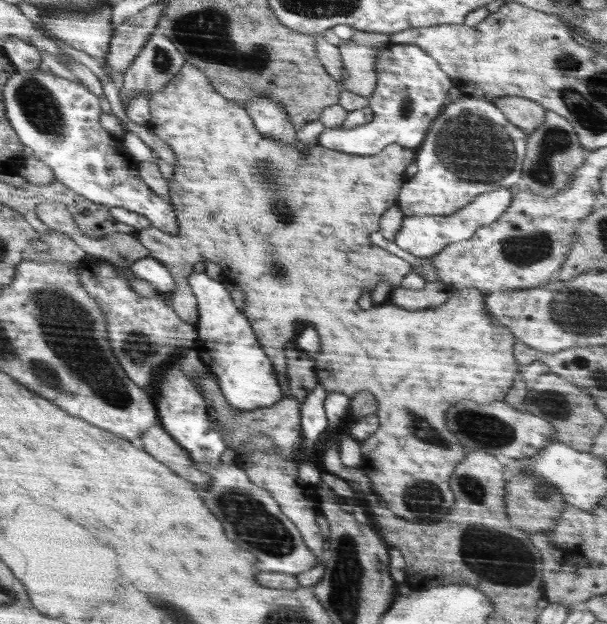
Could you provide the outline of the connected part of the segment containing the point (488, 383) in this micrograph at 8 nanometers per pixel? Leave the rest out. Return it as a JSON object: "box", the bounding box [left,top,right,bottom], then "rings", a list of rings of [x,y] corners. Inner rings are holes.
{"box":[135,63,519,525],"rings":[[[187,63],[173,80],[170,80],[149,98],[148,103],[150,120],[146,125],[147,128],[153,130],[157,136],[171,147],[179,162],[177,166],[173,166],[173,180],[168,182],[170,203],[174,206],[174,211],[177,214],[179,232],[178,234],[170,234],[170,231],[163,231],[159,230],[158,227],[149,226],[138,231],[135,237],[149,250],[148,256],[166,264],[167,268],[171,270],[170,273],[177,279],[177,290],[170,295],[173,309],[183,321],[195,324],[198,319],[198,306],[187,278],[190,277],[196,263],[201,262],[201,260],[215,262],[221,269],[223,268],[223,272],[227,276],[233,276],[234,284],[237,284],[245,292],[247,318],[250,319],[255,334],[261,339],[266,355],[271,359],[271,362],[274,362],[275,371],[278,371],[278,378],[281,378],[282,390],[285,395],[290,394],[290,386],[284,350],[291,341],[297,342],[297,326],[299,324],[308,322],[309,325],[312,325],[317,331],[318,340],[321,342],[318,346],[317,360],[315,360],[317,384],[320,384],[328,394],[342,392],[353,396],[355,393],[362,392],[362,390],[368,390],[376,398],[378,409],[375,415],[379,419],[378,429],[370,437],[359,440],[362,452],[362,462],[359,468],[371,479],[373,493],[383,499],[387,503],[387,507],[393,510],[399,518],[405,518],[407,522],[415,522],[419,525],[441,522],[442,518],[450,513],[455,503],[449,485],[451,474],[453,474],[455,466],[467,457],[467,454],[474,454],[467,447],[462,446],[462,443],[457,439],[457,435],[451,434],[451,431],[447,430],[449,428],[449,425],[445,424],[447,412],[449,412],[451,405],[457,405],[459,401],[472,400],[481,404],[503,401],[514,384],[514,378],[519,371],[519,364],[514,357],[515,336],[509,327],[506,327],[502,322],[499,322],[499,319],[489,313],[486,309],[486,295],[479,289],[473,287],[458,289],[454,295],[447,299],[447,302],[439,306],[427,307],[426,312],[420,310],[409,311],[388,303],[381,305],[379,308],[366,311],[356,303],[363,290],[371,290],[372,292],[379,280],[387,280],[391,287],[396,288],[400,286],[403,277],[411,272],[409,262],[405,262],[402,258],[387,252],[380,246],[375,246],[370,241],[369,235],[379,230],[381,215],[398,200],[398,194],[407,179],[405,177],[405,168],[416,160],[417,149],[409,149],[401,145],[389,145],[379,154],[359,156],[331,150],[320,144],[303,144],[298,140],[295,144],[286,144],[285,142],[279,142],[278,139],[268,138],[262,132],[259,132],[251,114],[242,105],[219,94],[210,78],[202,70]]]}

